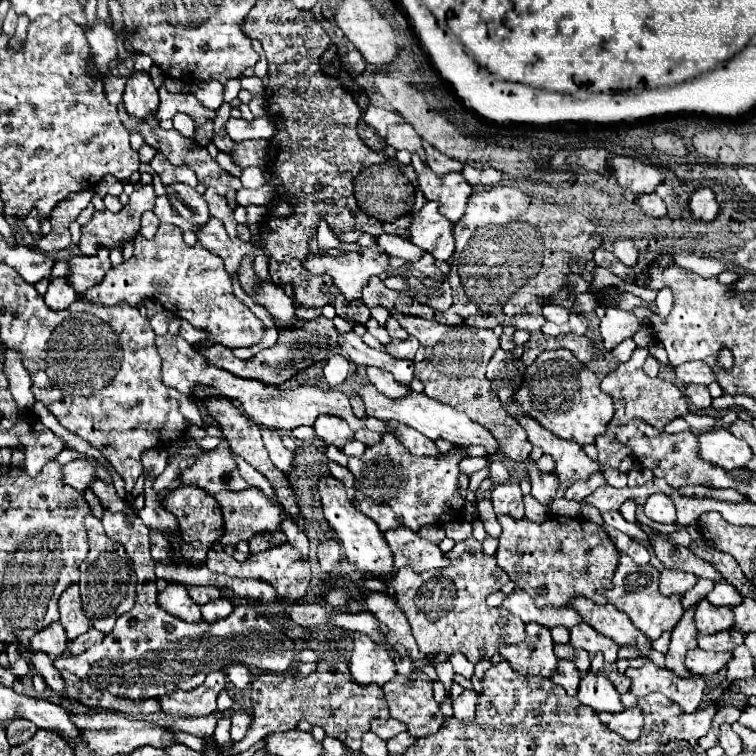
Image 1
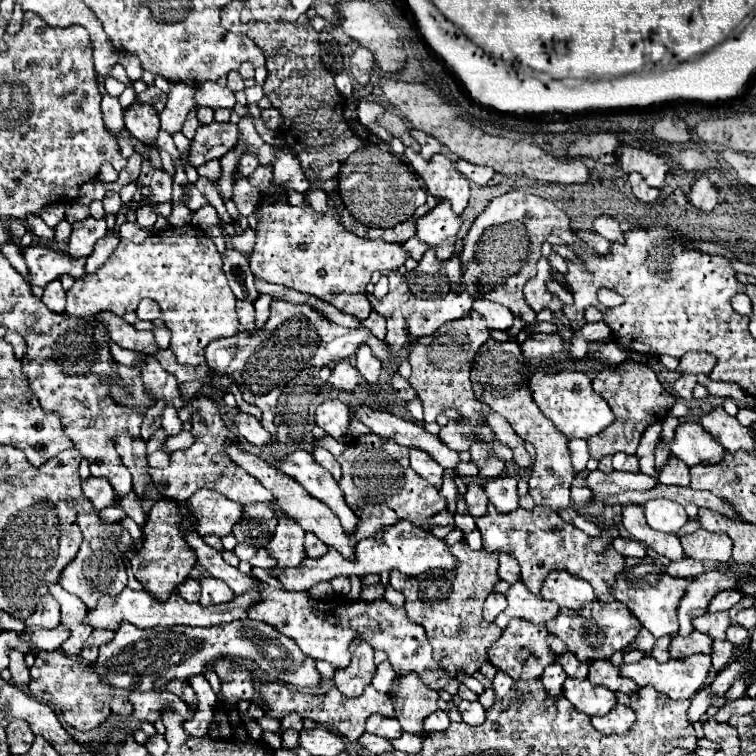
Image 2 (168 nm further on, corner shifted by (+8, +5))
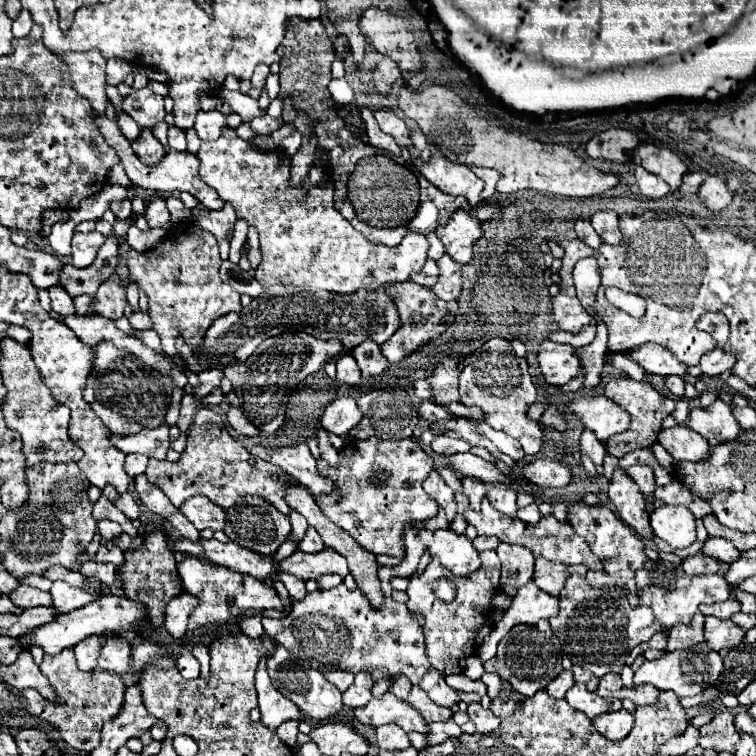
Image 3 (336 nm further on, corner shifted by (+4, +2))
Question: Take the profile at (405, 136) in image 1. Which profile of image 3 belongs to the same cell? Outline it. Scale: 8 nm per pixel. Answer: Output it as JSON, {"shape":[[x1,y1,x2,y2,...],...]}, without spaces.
{"shape":[[393,115,393,119,391,117,389,119,377,119,377,123,379,123,383,133,391,135,397,141,397,145,409,147,409,149,413,147,411,139,409,139,409,129,407,129,407,125,401,119,397,119,397,115]]}

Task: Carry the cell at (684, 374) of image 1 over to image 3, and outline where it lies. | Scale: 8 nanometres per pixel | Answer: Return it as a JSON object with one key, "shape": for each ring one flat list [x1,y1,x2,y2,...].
{"shape":[[717,347,717,349,713,349,713,351,709,351,709,353,705,353,705,355,701,357,699,367,703,369,705,375,717,377,717,375,729,371,729,369,735,365,735,361,737,361,737,359,735,359,733,355,725,353,721,347]]}

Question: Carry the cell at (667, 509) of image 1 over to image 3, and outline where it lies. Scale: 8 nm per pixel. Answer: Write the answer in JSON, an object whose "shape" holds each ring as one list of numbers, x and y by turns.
{"shape":[[665,505,661,509,655,509,649,521,653,533,667,541,673,549,689,547,697,539,695,517,687,507]]}

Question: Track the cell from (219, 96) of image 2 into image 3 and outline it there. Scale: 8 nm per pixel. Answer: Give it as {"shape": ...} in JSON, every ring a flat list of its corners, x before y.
{"shape":[[221,89,219,95,221,95,221,99,225,103,231,105,231,109,237,115,241,115,241,119,245,123,251,121,251,119,255,119,255,117,263,117,265,115,265,111,259,107,259,103,255,99,251,99,249,95,243,95,239,91,229,91,229,89]]}

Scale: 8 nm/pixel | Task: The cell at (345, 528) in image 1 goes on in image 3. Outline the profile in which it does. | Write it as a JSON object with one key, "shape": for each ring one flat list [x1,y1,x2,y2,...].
{"shape":[[307,443,291,445,291,447,249,447,249,453,261,457,263,461,275,463,283,467,287,475,291,475,299,485,303,485,311,495,323,495,333,491,333,483,319,475,317,461,309,453]]}

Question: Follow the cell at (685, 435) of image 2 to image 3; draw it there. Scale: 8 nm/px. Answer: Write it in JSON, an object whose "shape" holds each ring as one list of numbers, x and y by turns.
{"shape":[[687,425,661,429,657,433,657,443,661,443,675,461,701,461,709,455,709,445,705,439]]}

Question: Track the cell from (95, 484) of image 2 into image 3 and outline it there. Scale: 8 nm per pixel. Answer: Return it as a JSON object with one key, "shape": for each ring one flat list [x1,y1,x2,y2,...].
{"shape":[[105,487,103,495,109,497,109,501,113,505,117,505,125,513,127,519,131,519,131,521,139,519,139,505,135,503,133,495,129,495,129,493,117,493,117,491,113,491,113,487]]}

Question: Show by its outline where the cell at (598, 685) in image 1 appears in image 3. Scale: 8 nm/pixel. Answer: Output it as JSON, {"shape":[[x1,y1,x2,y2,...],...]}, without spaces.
{"shape":[[575,683,567,695,565,695,567,703,573,709,583,711,589,719,595,719,603,713,611,713,611,711,619,711,621,709,621,701,619,699,603,699,597,693,587,691,587,687,583,683]]}

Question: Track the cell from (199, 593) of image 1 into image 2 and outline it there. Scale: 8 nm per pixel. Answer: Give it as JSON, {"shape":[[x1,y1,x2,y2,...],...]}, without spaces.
{"shape":[[187,578,179,588,177,588,179,592,181,592,181,596,185,598,185,600,191,600,191,602,199,602,199,594,201,594,201,584,197,582,197,580,193,580,193,578]]}

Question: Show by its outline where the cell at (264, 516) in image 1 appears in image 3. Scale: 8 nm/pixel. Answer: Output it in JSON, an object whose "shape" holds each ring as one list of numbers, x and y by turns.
{"shape":[[195,495,191,499,187,499,181,509,179,509,199,531,203,529,211,529,211,531,219,531,225,527,227,515,221,507,215,507,215,503,211,503,209,499]]}

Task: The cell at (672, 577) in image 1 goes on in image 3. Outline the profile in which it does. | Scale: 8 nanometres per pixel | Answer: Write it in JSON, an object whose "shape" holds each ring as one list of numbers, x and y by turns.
{"shape":[[699,551,697,555,687,557,681,567,687,575,707,575,707,573,717,573,719,571,719,561,715,557,705,555,703,551]]}

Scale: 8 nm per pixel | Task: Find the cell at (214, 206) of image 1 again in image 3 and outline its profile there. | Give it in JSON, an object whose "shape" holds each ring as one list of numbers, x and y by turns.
{"shape":[[93,109,93,117,95,117,95,123,97,123,101,135,103,135,105,141,109,143,109,147,113,147,115,153,119,155,119,159,121,159,121,163,123,163,123,167,125,167,125,171,127,171,127,175,129,175,129,179,131,179,131,183,133,183,135,187,153,189,153,191,163,193,163,195,169,195,169,193,173,193,173,191,187,191,187,193,191,193,201,205,205,205,207,209,223,209,225,203,221,203,217,191,213,191,211,187,205,187,203,179,199,177,199,159,197,159,197,155,193,155,193,153,189,153,189,151,183,151,183,153,179,153,179,151,169,151,169,153,165,155,165,161,161,161,157,167,145,167,143,163,139,163,137,155,133,155,131,143,121,135,121,131,117,129,117,123,115,123,115,121,107,119,105,113,99,113,99,111,95,111,95,109]]}

